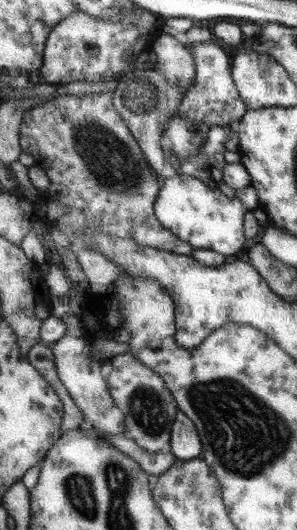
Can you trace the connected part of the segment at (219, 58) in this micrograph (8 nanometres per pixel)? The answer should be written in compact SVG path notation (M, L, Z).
M214 41L188 47L197 63L197 77L194 85L183 96L177 114L166 124L166 131L161 139L167 155L176 155L180 160L201 153L201 147L205 145L211 127L239 121L249 110L234 83L233 73L229 72L233 69L229 64L229 55L219 45L215 45Z

